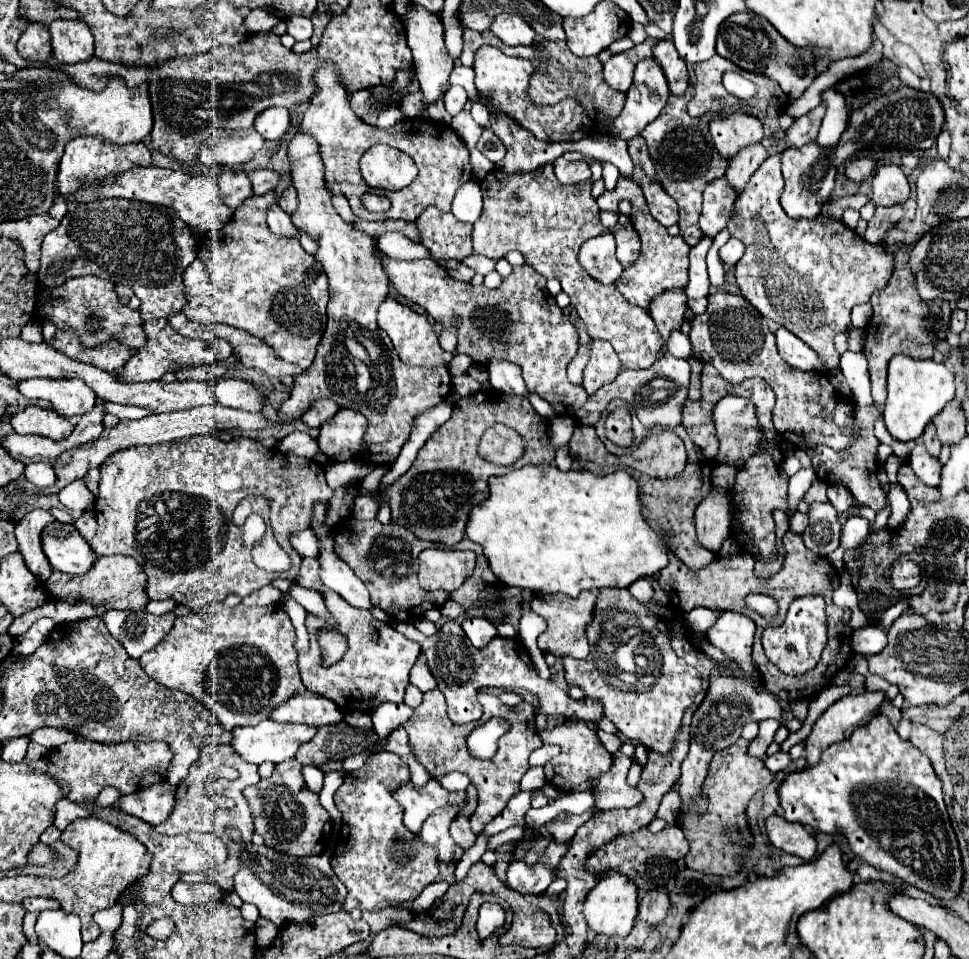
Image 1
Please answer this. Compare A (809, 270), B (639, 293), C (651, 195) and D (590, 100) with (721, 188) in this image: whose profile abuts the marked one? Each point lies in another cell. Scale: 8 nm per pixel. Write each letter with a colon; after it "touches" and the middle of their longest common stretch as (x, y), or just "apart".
A: touches (731, 211)
B: apart
C: apart
D: apart

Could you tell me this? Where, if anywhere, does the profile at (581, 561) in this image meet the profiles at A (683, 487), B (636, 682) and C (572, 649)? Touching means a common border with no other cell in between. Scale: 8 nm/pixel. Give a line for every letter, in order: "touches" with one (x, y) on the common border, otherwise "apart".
A: touches (649, 519)
B: touches (612, 588)
C: touches (567, 594)

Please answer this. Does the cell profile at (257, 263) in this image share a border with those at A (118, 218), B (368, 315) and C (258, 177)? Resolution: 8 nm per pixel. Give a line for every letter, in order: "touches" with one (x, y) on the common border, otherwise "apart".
A: touches (184, 271)
B: touches (325, 308)
C: touches (266, 193)

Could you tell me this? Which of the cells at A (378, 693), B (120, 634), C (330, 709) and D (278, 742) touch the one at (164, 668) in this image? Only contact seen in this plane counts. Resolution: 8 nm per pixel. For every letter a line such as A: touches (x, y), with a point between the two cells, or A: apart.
A: touches (301, 674)
B: touches (161, 640)
C: touches (285, 702)
D: touches (248, 725)

